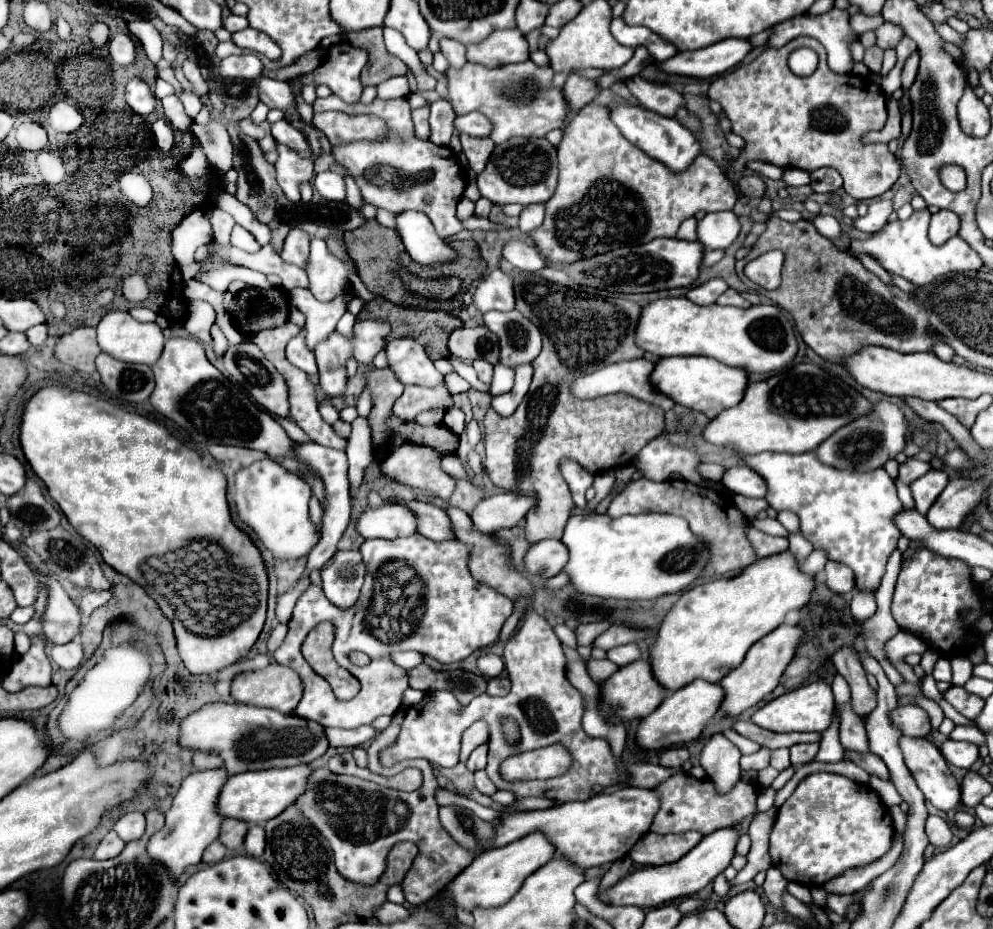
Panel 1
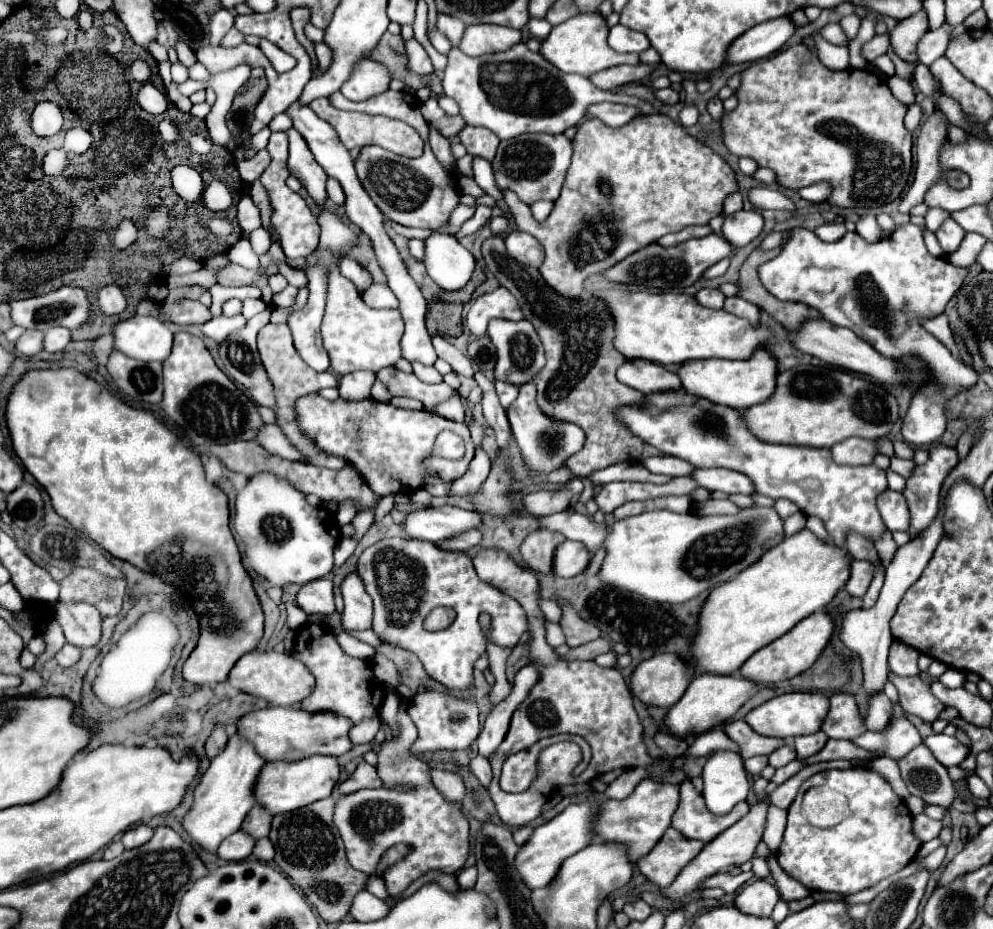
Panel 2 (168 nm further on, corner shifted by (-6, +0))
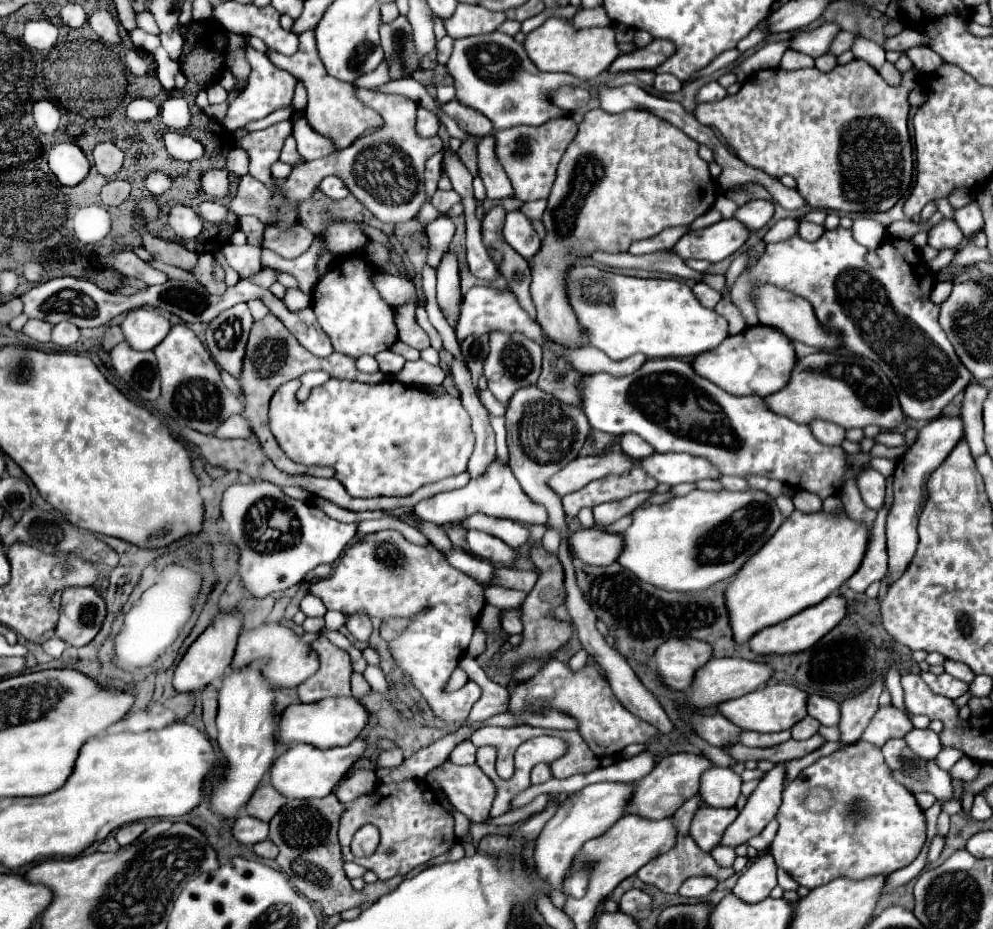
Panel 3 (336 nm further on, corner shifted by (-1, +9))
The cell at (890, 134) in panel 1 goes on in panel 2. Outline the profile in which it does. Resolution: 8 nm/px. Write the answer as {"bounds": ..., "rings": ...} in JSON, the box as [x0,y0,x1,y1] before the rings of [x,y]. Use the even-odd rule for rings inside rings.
{"bounds":[887,76,915,106],"rings":[[[891,76],[891,78],[887,78],[887,86],[891,88],[893,96],[899,98],[899,102],[903,102],[907,106],[915,102],[915,92],[913,92],[913,86],[909,80],[899,78],[899,76]]]}

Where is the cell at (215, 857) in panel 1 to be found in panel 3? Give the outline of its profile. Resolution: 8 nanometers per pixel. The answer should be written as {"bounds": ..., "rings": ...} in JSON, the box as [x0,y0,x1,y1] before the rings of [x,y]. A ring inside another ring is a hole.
{"bounds":[232,815,268,845],"rings":[[[242,815],[234,821],[232,825],[232,837],[242,843],[242,845],[254,845],[262,839],[268,837],[268,823],[264,821],[258,821],[254,817],[248,817],[248,815]]]}

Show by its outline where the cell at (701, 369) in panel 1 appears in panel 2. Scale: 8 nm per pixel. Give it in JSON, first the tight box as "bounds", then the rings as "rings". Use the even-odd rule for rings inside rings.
{"bounds":[679,348,777,410],"rings":[[[759,348],[747,360],[695,360],[685,362],[679,368],[681,384],[691,390],[691,394],[699,394],[711,402],[719,402],[723,406],[731,406],[735,410],[745,410],[753,404],[761,404],[769,400],[775,392],[777,384],[777,360],[767,348]]]}

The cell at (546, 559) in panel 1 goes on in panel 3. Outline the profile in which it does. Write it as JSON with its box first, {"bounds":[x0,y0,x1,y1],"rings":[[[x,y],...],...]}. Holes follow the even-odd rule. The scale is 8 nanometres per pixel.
{"bounds":[570,529,622,565],"rings":[[[580,529],[570,535],[572,557],[588,565],[612,565],[622,551],[622,537],[598,529]]]}

